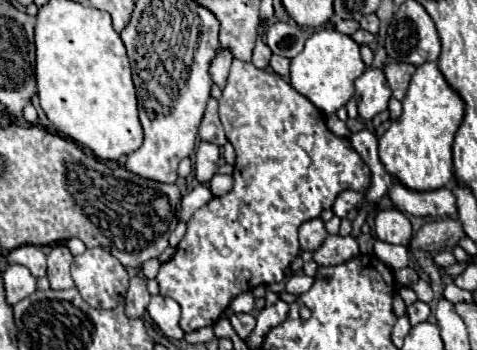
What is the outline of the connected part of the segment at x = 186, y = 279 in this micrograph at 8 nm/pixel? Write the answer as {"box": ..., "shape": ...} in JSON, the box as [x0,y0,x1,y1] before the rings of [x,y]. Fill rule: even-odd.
{"box":[157,59,371,333],"shape":[[[233,59],[231,63],[231,71],[229,71],[229,77],[227,77],[227,85],[223,87],[223,95],[219,99],[219,117],[221,117],[221,123],[225,127],[225,133],[227,133],[227,139],[231,141],[231,145],[235,147],[235,153],[237,153],[237,163],[235,163],[235,185],[229,193],[225,193],[223,197],[213,197],[207,205],[203,205],[201,209],[197,209],[193,213],[193,217],[187,221],[187,233],[185,237],[181,239],[181,243],[177,245],[177,251],[175,255],[161,263],[161,269],[157,273],[157,283],[159,283],[159,293],[165,295],[165,297],[171,297],[175,299],[179,305],[181,305],[181,329],[185,333],[191,333],[191,331],[197,331],[201,327],[211,327],[219,321],[221,313],[229,307],[229,303],[241,295],[241,293],[247,293],[251,291],[253,287],[257,285],[273,285],[273,283],[281,283],[283,277],[285,277],[285,269],[291,265],[291,261],[301,253],[299,249],[299,241],[297,241],[297,229],[301,223],[309,221],[309,219],[315,219],[321,215],[323,209],[331,209],[333,201],[337,199],[337,195],[345,189],[353,189],[353,191],[359,191],[359,193],[365,193],[367,187],[369,187],[369,181],[371,181],[371,171],[369,167],[363,163],[363,159],[357,155],[355,149],[351,149],[349,141],[343,139],[343,137],[337,137],[333,135],[327,125],[325,125],[325,115],[307,99],[307,97],[301,97],[301,93],[297,93],[287,81],[283,81],[281,77],[277,77],[275,73],[269,73],[269,71],[263,71],[263,69],[257,69],[253,63],[245,63],[245,61],[239,61],[239,59]]]}

